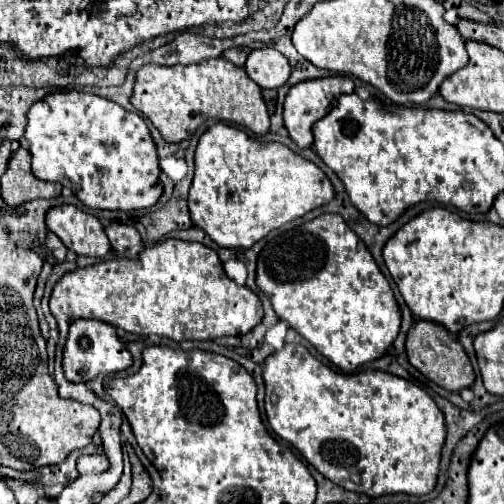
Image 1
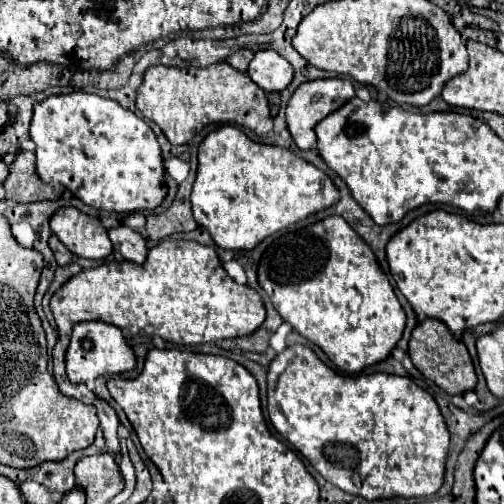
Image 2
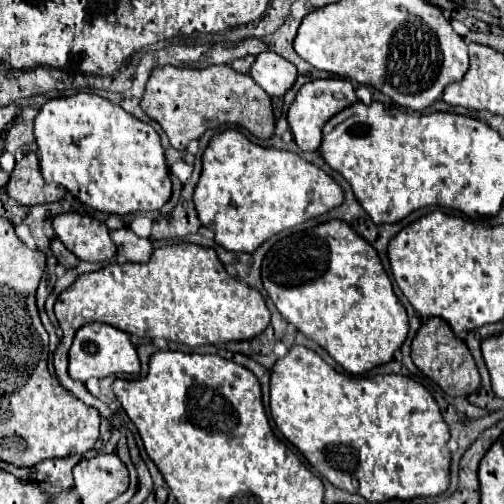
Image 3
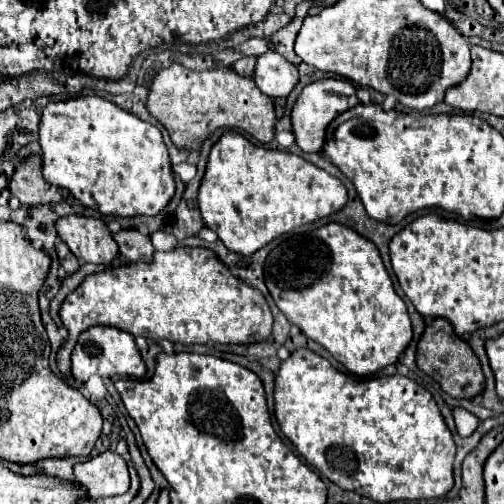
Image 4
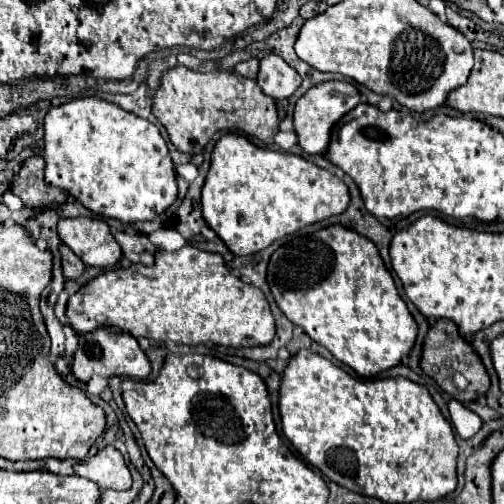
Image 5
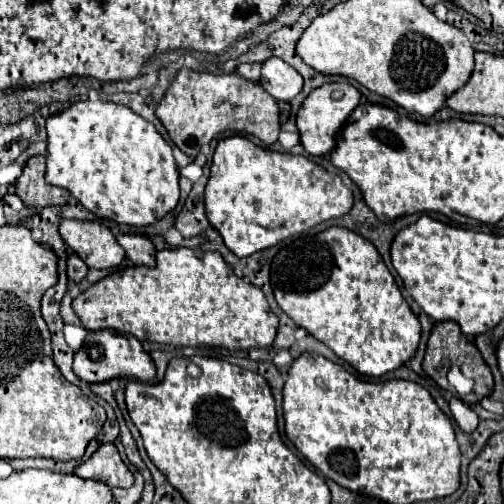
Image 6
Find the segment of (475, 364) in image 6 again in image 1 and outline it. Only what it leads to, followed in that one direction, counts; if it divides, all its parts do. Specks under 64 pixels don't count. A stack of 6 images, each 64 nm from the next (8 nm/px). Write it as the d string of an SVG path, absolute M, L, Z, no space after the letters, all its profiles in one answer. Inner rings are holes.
M430 320L416 322L408 332L406 354L408 354L410 364L416 370L420 370L428 380L436 382L438 386L442 386L442 388L446 388L450 392L460 392L460 390L470 388L474 384L476 376L474 376L468 354L464 352L462 344L438 322L430 322Z

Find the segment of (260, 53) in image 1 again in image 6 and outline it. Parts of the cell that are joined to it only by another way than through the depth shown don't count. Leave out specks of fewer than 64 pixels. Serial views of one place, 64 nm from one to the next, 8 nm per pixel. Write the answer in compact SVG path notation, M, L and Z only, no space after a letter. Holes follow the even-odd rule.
M270 58L262 64L260 86L276 100L290 102L302 90L302 76L284 60Z

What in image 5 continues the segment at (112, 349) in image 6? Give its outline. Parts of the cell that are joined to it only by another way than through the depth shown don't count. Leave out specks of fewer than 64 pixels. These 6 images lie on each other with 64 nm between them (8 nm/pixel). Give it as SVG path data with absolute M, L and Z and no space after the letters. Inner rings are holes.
M100 328L88 334L80 336L80 346L74 352L74 364L72 364L72 374L80 382L88 382L94 374L112 378L112 376L124 376L124 378L136 378L136 380L146 380L150 376L150 360L140 348L138 340L122 330L116 328Z

